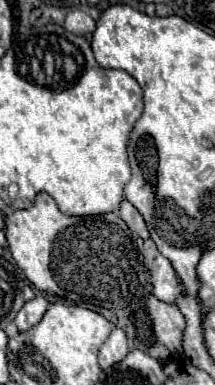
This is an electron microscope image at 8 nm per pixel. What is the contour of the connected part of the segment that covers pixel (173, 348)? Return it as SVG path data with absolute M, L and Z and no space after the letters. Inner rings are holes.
M151 293L147 299L147 309L153 321L155 339L163 343L171 351L171 355L183 357L181 333L185 329L185 317L181 315L179 307L175 303L169 305L165 301L157 301L157 297L153 297Z

